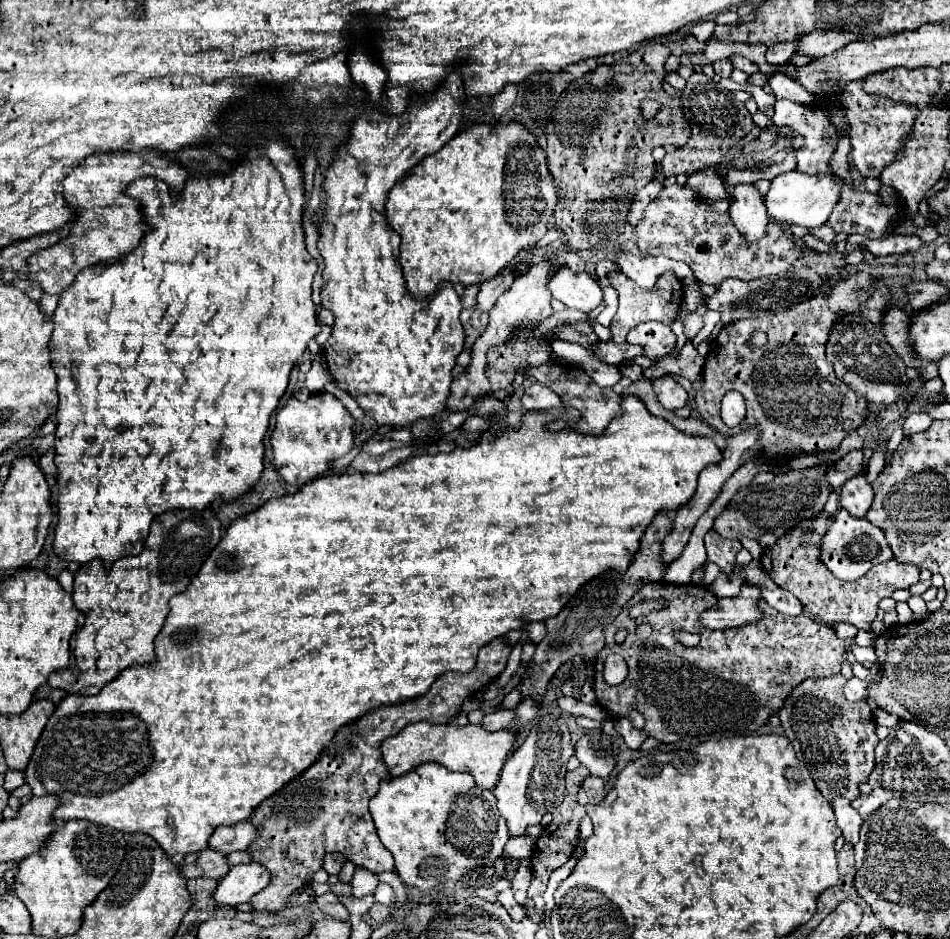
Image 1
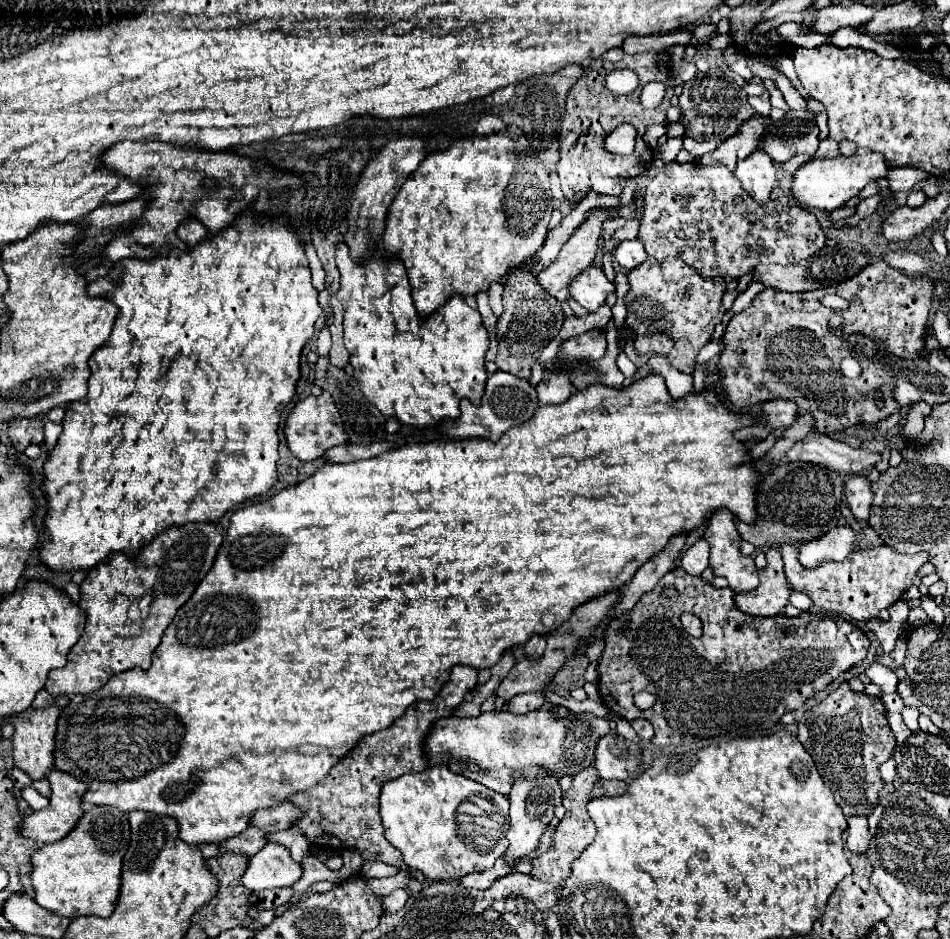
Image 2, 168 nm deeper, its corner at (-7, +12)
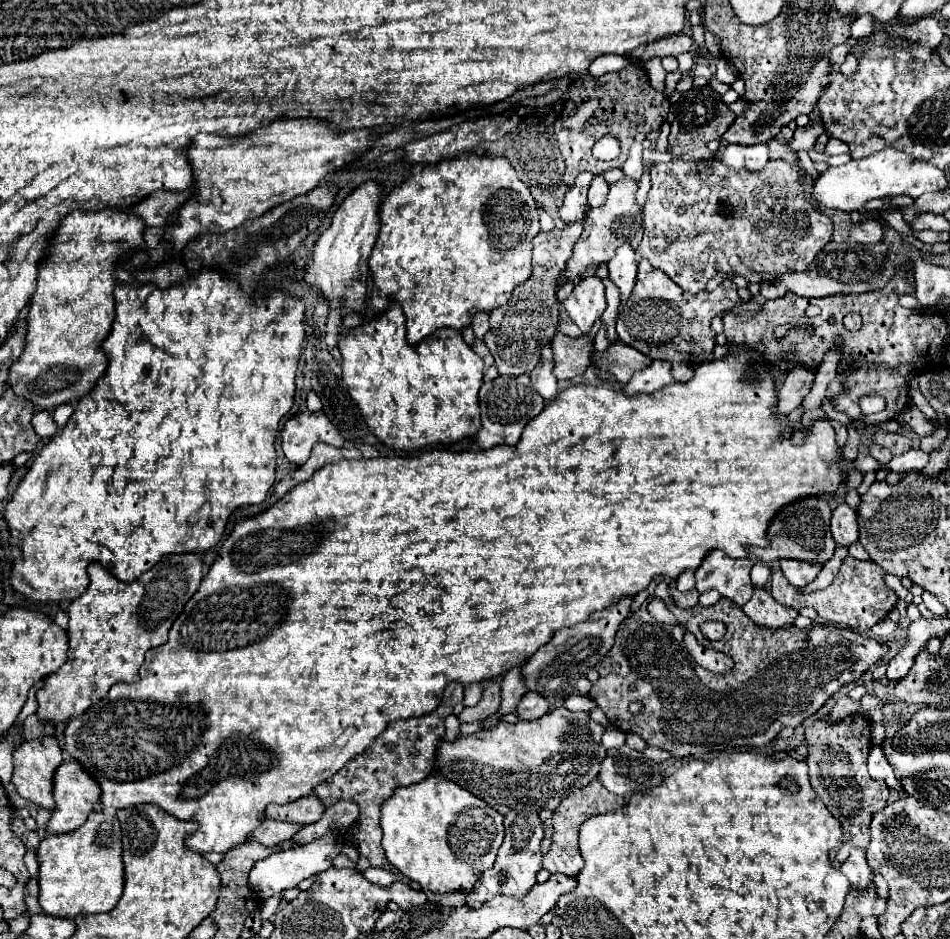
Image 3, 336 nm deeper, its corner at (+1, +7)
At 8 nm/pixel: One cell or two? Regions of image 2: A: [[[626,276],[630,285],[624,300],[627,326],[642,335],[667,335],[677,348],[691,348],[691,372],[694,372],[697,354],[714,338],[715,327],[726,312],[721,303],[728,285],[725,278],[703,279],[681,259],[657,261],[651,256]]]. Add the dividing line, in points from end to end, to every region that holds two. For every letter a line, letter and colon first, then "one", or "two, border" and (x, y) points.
A: one

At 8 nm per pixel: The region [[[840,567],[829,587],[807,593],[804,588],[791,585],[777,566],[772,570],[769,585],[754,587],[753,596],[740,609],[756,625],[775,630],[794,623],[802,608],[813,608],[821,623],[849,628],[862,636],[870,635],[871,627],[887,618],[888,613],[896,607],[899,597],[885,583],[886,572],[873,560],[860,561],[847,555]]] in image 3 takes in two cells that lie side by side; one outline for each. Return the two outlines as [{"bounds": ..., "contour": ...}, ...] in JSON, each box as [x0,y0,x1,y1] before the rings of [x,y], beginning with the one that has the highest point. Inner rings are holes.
[{"bounds":[768,555,899,635],"contour":[[[851,555],[843,559],[839,573],[833,579],[829,587],[807,593],[804,588],[791,585],[779,566],[773,568],[768,589],[771,595],[782,605],[801,611],[802,608],[813,608],[817,612],[818,619],[824,624],[834,624],[842,628],[859,633],[859,635],[870,635],[870,629],[878,621],[887,618],[888,613],[896,607],[899,597],[885,583],[886,572],[873,560],[860,561]]]},{"bounds":[740,586,800,630],"contour":[[[768,586],[754,587],[753,596],[740,609],[756,625],[771,630],[791,625],[800,613],[775,601]]]}]

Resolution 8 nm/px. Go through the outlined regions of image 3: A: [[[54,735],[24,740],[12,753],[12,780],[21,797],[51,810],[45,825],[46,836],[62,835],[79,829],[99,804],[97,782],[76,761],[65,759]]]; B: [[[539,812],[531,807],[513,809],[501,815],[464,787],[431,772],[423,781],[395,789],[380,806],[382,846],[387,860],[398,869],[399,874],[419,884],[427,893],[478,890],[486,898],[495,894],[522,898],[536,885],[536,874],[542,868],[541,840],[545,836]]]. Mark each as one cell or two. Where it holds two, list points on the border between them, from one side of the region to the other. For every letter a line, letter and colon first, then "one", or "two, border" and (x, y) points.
A: two, border (64, 760), (54, 770), (52, 775), (51, 795), (53, 807), (51, 810)
B: two, border (504, 815), (502, 843), (498, 847), (494, 864), (481, 875), (474, 884), (474, 889)

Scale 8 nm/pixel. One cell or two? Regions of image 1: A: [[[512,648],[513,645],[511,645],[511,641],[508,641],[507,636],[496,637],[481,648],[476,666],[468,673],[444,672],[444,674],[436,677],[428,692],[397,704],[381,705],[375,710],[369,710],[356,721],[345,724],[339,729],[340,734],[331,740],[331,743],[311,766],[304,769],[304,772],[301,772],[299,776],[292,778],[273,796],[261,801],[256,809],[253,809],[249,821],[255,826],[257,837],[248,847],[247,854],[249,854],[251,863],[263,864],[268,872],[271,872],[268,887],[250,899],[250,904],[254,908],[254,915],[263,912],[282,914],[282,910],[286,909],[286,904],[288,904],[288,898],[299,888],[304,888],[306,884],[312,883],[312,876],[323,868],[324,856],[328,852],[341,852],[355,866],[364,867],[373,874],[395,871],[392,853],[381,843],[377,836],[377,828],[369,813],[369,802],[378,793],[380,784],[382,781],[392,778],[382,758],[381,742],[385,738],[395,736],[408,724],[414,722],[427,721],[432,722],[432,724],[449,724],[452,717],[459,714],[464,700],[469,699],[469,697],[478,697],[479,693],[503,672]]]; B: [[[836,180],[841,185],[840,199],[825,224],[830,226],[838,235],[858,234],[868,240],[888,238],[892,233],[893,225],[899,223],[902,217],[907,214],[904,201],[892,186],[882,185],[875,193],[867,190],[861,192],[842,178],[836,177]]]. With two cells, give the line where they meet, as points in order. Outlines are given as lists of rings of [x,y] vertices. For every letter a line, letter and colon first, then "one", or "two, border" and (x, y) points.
A: one
B: one

